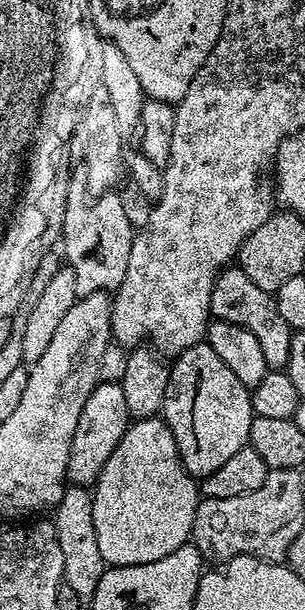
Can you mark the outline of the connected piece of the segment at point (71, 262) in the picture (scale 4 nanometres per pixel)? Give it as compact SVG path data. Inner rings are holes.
M115 192L100 194L88 206L75 202L67 211L62 211L63 254L67 257L64 258L66 265L73 268L78 297L114 292L118 290L121 280L125 280L136 231L133 226L131 230L131 218L117 195Z

